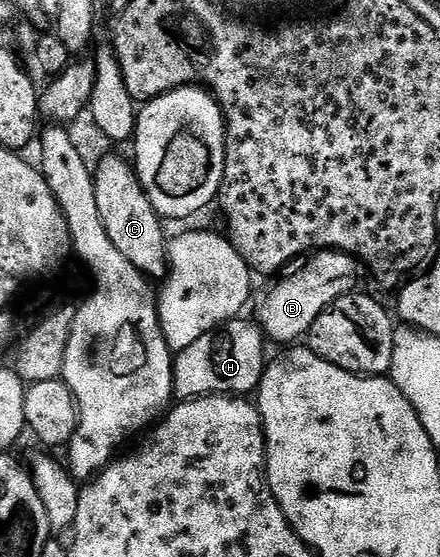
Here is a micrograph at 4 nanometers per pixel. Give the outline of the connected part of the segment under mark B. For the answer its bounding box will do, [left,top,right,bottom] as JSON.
[257,250,361,346]

